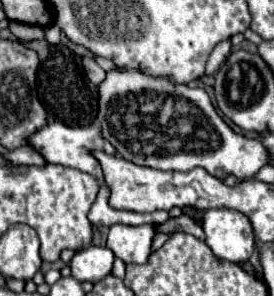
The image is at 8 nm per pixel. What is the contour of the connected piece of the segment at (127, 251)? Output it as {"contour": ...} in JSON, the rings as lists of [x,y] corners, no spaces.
{"contour":[[[112,226],[108,248],[126,264],[144,264],[150,256],[154,226]]]}

